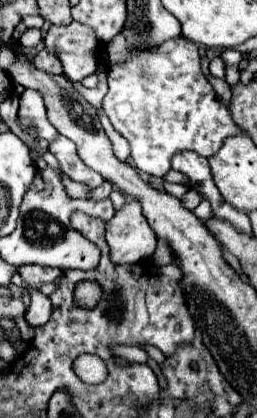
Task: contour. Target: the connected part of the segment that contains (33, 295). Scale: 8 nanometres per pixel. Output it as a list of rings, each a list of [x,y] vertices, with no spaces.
[[[32,288],[30,290],[30,306],[28,306],[28,312],[24,314],[26,324],[32,326],[32,328],[38,328],[38,326],[42,326],[42,324],[48,322],[50,312],[52,312],[50,298]]]

